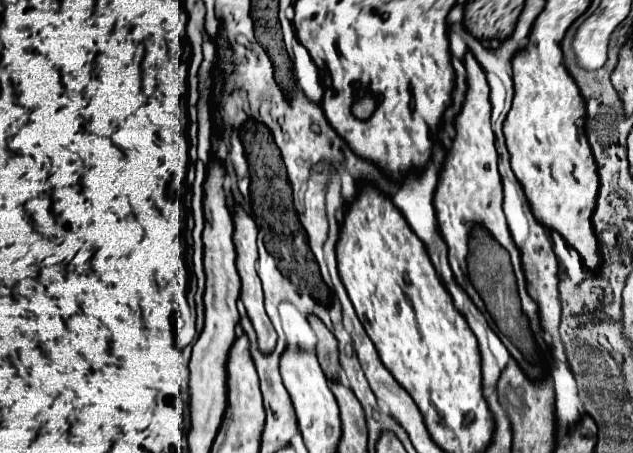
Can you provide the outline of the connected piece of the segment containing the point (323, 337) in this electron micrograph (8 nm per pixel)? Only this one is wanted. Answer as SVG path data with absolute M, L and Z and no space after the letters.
M315 315L309 317L309 323L311 323L311 329L317 335L317 359L319 359L319 365L321 365L321 369L323 369L323 373L325 373L325 377L329 381L337 381L339 379L339 369L341 369L337 339L333 337L333 333Z

